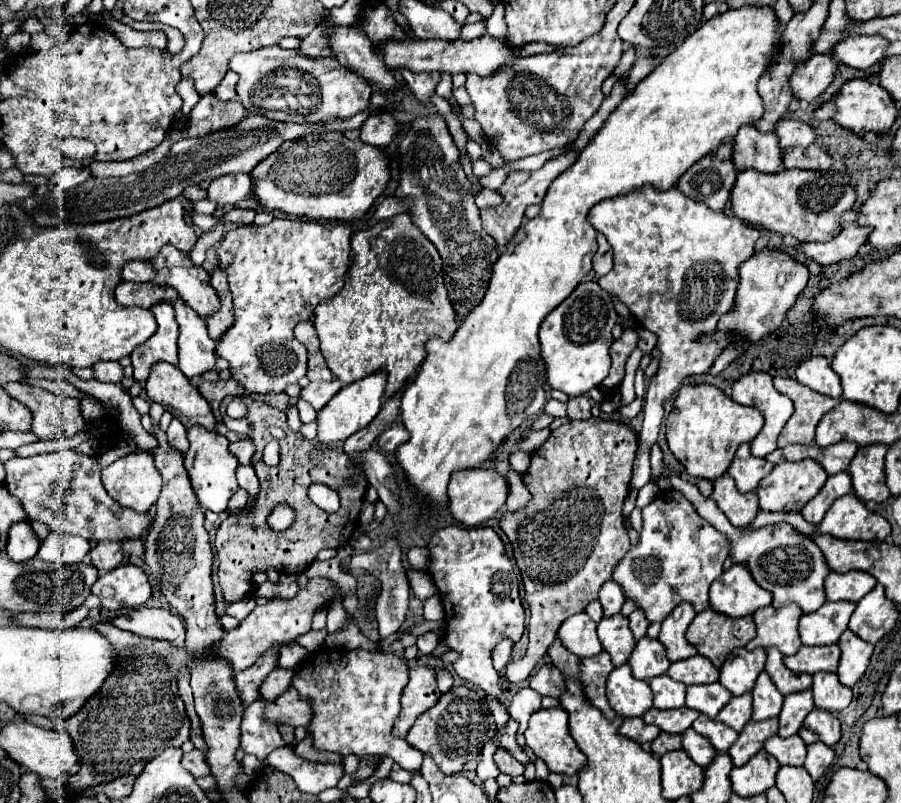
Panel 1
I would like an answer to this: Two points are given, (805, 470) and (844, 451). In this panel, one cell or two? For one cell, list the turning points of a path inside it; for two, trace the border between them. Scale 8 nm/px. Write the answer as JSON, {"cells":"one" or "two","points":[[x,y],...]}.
{"cells":"two","points":[[774,465],[782,461],[796,462],[811,459],[818,462],[828,476]]}

